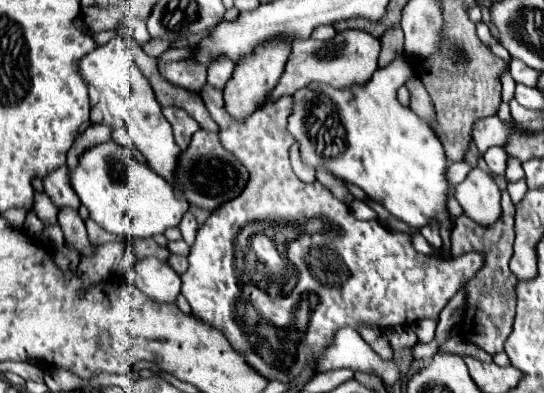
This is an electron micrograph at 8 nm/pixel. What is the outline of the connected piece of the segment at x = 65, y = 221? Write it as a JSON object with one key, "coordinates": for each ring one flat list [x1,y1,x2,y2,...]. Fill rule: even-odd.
{"coordinates":[[64,208,64,212,58,214,58,224,64,232,66,242,72,244,77,250,82,252,82,256,92,254,92,244,88,242,88,234,84,220,80,218,78,212,72,212,72,208]]}

